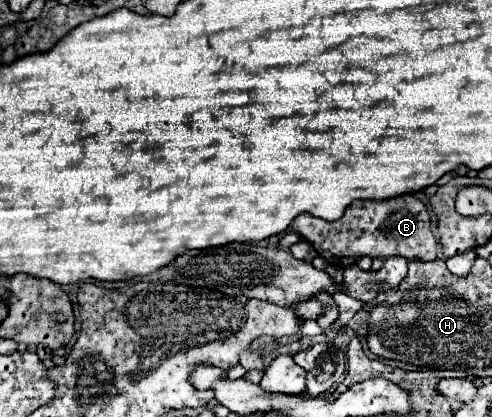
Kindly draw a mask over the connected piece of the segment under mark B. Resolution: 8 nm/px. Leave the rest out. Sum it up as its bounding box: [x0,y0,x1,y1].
[291,195,437,269]

